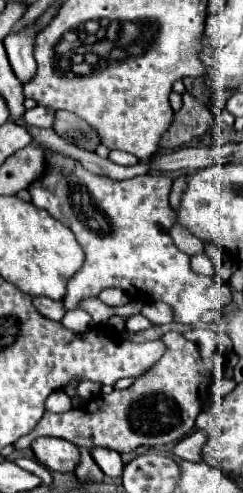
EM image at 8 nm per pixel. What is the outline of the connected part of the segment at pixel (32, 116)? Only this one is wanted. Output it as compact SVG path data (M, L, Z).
M34 107L30 111L24 113L22 123L26 127L40 127L40 129L48 129L54 123L54 111L46 109L46 107Z

